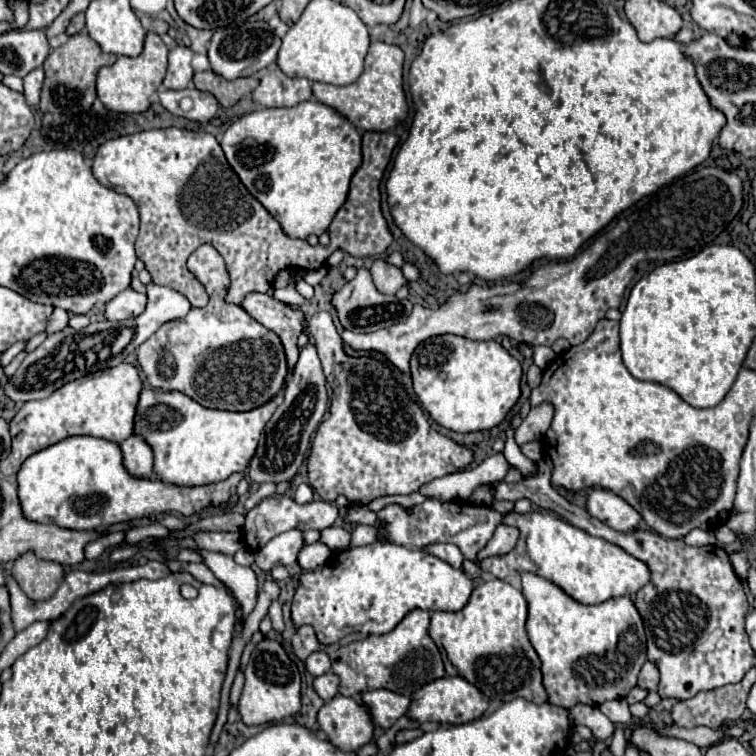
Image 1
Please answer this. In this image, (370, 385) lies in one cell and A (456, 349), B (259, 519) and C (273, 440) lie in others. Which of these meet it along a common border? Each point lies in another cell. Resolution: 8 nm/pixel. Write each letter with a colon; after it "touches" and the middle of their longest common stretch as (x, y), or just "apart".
A: touches (422, 408)
B: touches (325, 500)
C: touches (319, 359)

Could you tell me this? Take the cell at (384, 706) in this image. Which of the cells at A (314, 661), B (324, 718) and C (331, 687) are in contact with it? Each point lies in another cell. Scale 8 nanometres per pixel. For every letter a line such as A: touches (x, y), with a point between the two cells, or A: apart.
A: apart
B: touches (368, 712)
C: apart

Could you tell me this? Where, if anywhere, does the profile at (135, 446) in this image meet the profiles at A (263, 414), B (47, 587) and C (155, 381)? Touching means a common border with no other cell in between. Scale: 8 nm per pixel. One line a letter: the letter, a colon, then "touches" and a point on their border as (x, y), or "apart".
A: touches (147, 445)
B: apart
C: apart

